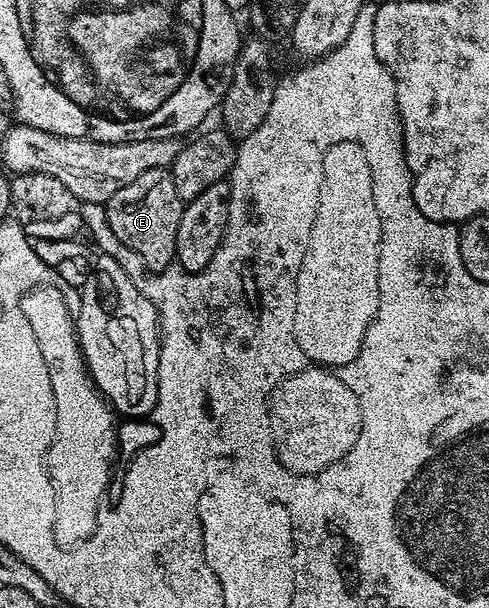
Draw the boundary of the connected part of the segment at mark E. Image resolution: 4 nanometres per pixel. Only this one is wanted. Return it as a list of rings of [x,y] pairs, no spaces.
[[[150,168],[150,172],[142,172],[138,180],[130,180],[106,203],[108,208],[108,224],[114,236],[126,244],[144,261],[144,269],[149,272],[167,270],[173,265],[178,240],[178,224],[182,220],[185,203],[174,189],[174,180],[167,169]]]

